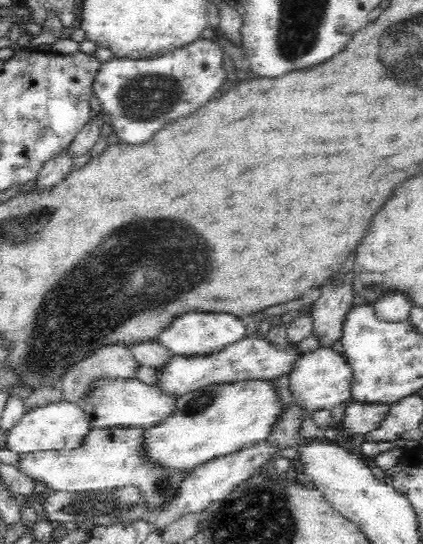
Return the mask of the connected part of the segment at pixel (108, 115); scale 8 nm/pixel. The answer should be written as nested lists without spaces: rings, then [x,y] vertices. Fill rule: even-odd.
[[[200,38],[186,46],[167,51],[166,54],[155,55],[154,58],[134,60],[115,56],[101,63],[92,86],[93,95],[100,100],[101,119],[112,126],[120,143],[130,142],[136,146],[148,142],[158,130],[162,130],[162,126],[166,126],[166,122],[176,122],[186,114],[194,114],[194,110],[204,106],[214,96],[214,92],[227,80],[226,71],[222,66],[222,54],[222,49],[214,39]]]

